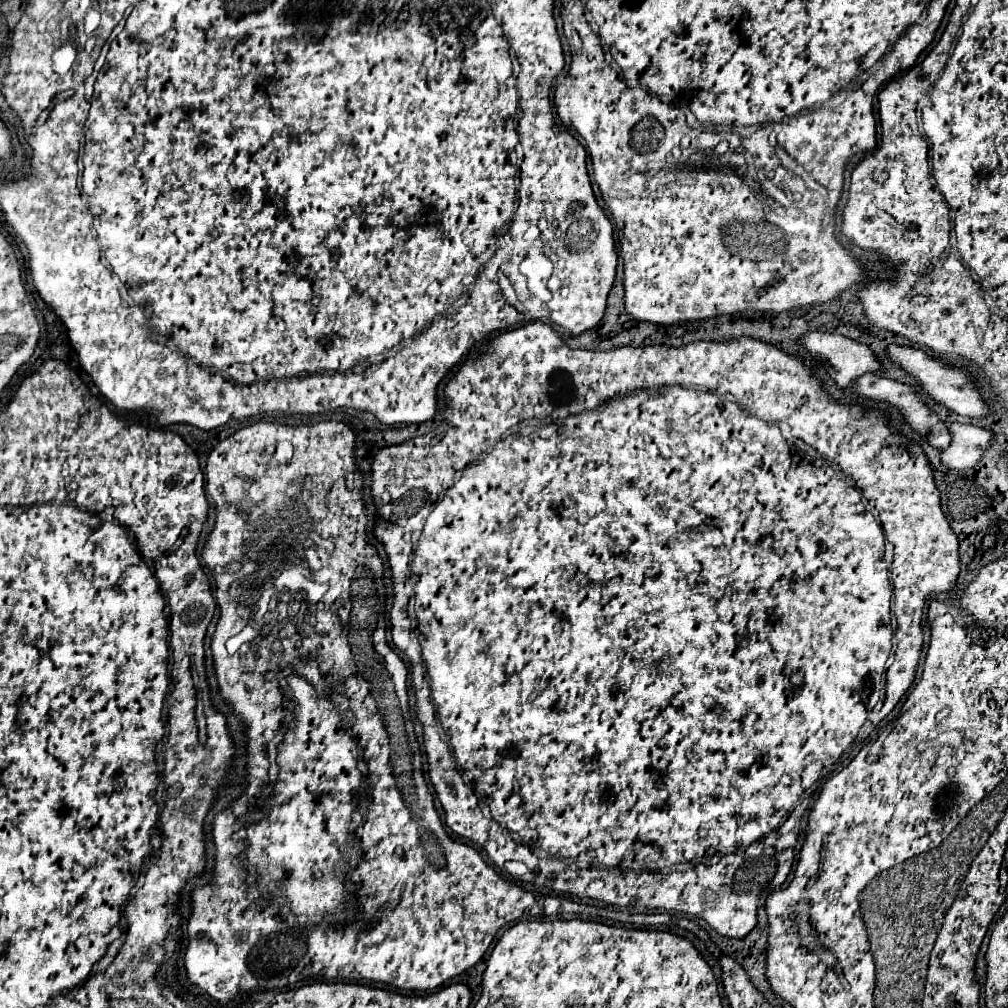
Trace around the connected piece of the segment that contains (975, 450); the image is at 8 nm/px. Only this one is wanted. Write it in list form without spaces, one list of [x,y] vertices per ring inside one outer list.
[[[951,423],[951,445],[941,449],[939,461],[947,469],[971,469],[991,443],[991,431],[965,423]]]

